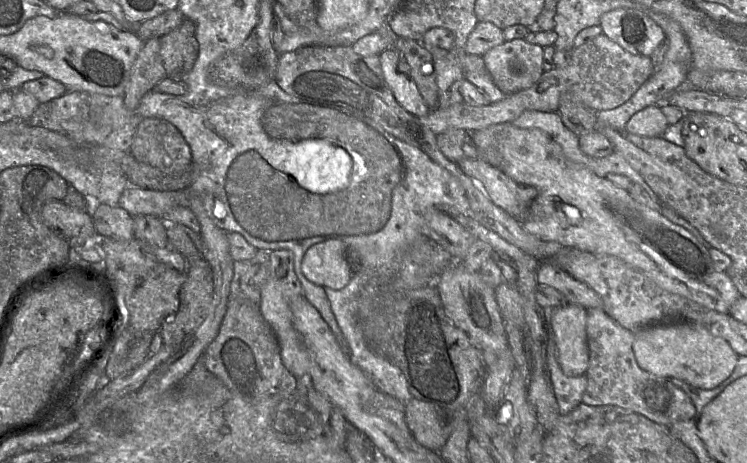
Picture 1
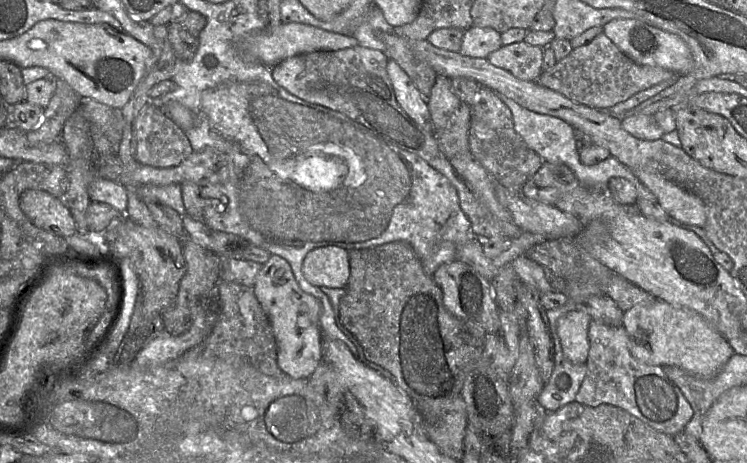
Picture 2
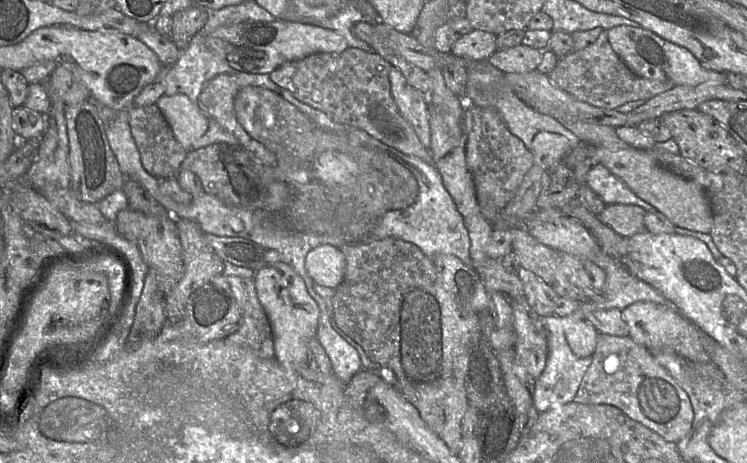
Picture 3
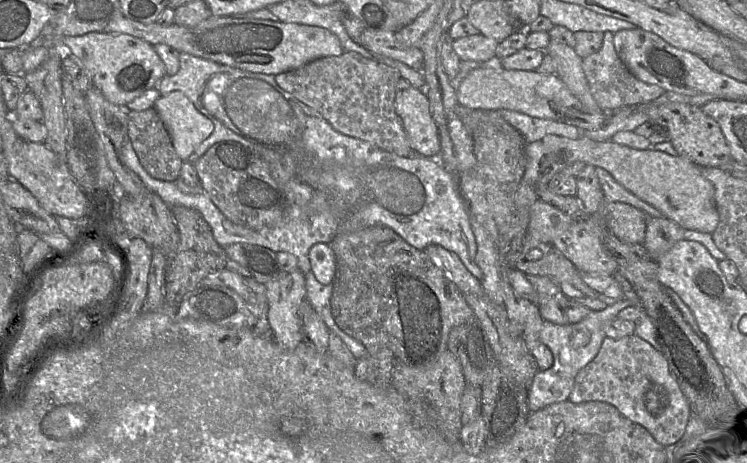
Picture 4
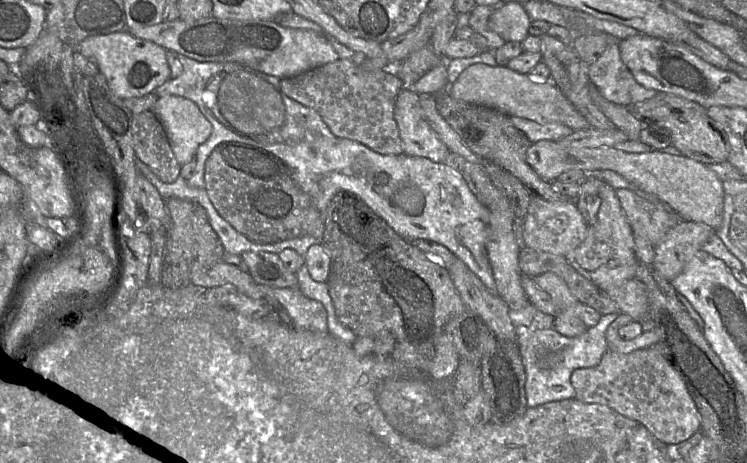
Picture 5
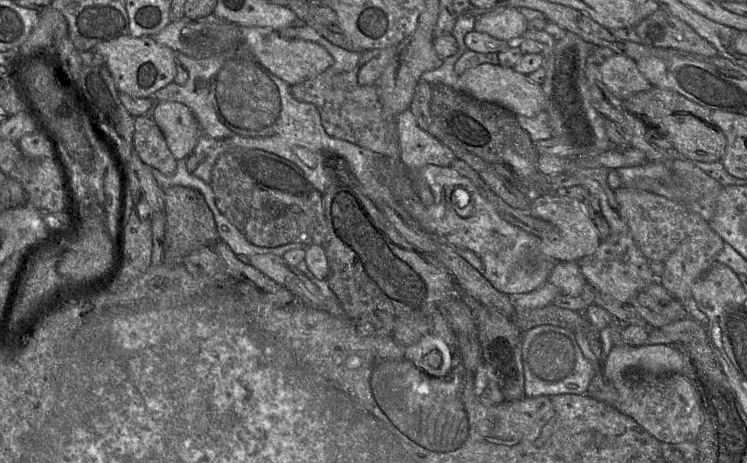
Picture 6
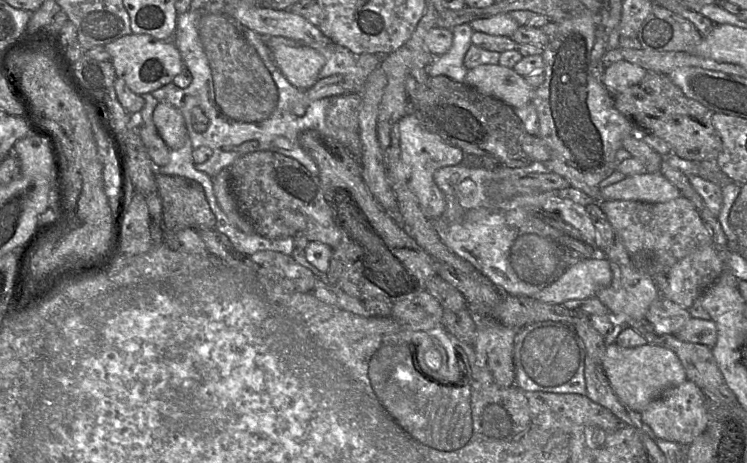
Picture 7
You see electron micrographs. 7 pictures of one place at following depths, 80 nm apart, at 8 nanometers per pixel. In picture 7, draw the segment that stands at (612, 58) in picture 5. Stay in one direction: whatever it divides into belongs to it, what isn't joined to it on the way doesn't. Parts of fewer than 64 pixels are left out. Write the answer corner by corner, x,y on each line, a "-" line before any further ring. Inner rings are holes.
623,59
605,68
603,84
615,96
641,82
646,74
647,70
643,67

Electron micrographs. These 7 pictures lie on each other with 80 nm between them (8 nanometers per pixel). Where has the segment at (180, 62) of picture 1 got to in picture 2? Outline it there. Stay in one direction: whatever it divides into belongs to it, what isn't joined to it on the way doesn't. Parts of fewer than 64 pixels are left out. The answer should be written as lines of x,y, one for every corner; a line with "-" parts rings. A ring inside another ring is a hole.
188,11
183,17
168,25
168,37
179,62
188,62
199,46
199,34
207,23
204,15

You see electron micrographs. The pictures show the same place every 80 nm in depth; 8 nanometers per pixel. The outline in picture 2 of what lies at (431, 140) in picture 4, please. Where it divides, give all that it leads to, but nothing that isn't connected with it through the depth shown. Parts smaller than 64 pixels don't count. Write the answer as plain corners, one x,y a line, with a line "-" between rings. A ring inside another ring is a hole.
388,59
386,69
400,107
418,124
432,129
427,98
420,93
396,61

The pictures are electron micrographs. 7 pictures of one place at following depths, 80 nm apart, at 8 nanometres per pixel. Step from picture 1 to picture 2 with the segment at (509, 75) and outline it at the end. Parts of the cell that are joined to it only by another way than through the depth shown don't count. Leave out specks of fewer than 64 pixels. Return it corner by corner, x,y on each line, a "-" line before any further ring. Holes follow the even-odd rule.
521,41
501,46
486,59
520,80
536,81
542,72
543,48

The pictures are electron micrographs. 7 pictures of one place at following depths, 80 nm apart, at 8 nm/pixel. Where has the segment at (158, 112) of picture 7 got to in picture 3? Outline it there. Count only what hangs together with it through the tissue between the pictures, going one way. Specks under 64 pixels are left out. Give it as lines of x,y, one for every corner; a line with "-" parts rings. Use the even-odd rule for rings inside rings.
185,94
163,95
156,105
170,125
177,141
187,151
192,150
192,144
209,128
209,120

